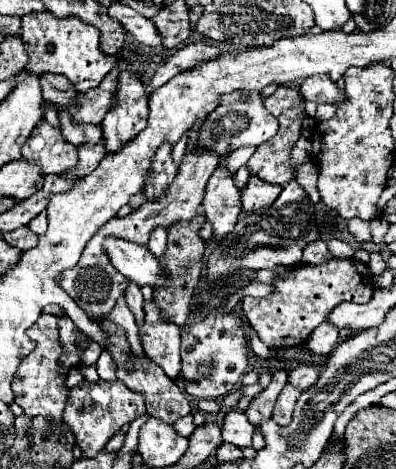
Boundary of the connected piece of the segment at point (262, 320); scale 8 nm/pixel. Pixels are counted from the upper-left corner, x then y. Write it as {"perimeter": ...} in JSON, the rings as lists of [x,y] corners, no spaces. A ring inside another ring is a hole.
{"perimeter":[[[330,259],[322,267],[298,265],[292,271],[288,267],[276,267],[280,277],[274,281],[276,291],[264,299],[244,297],[242,311],[250,327],[258,333],[260,341],[268,347],[300,347],[308,341],[310,333],[326,319],[328,311],[344,301],[368,303],[372,297],[372,273],[356,259]]]}

